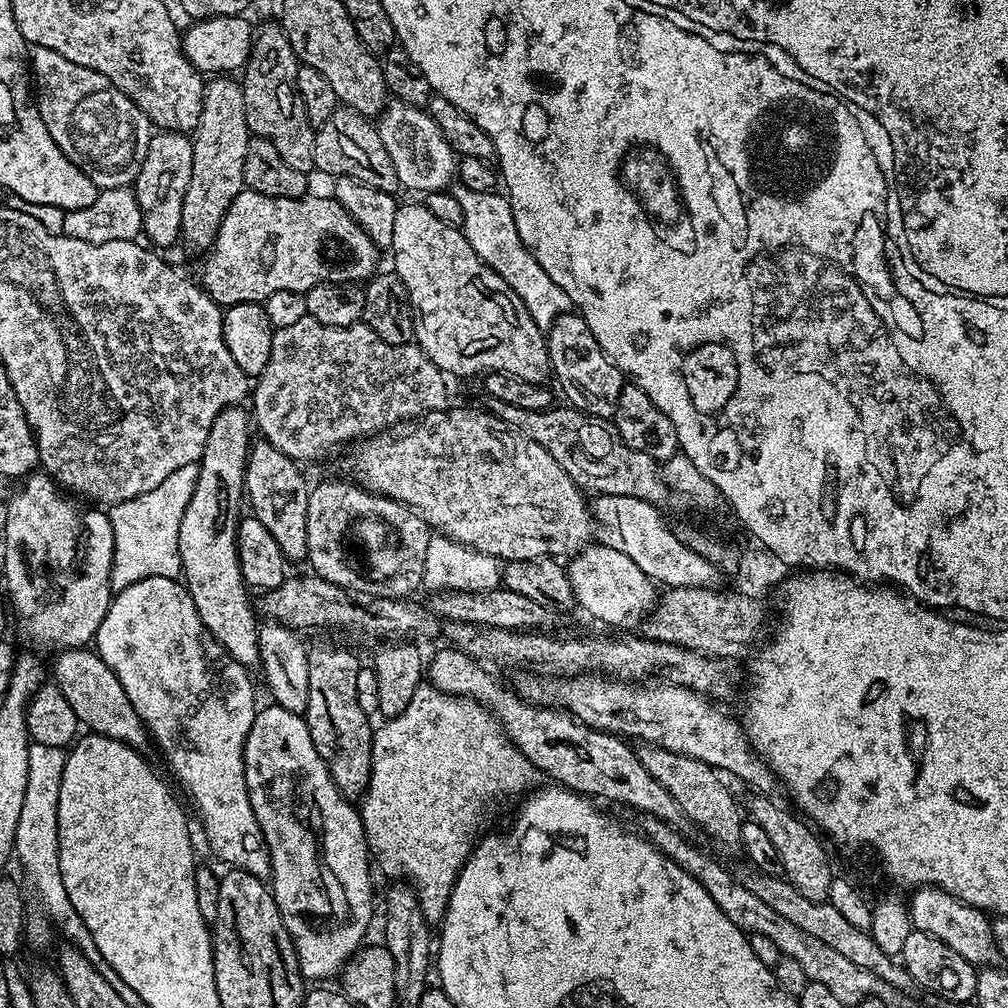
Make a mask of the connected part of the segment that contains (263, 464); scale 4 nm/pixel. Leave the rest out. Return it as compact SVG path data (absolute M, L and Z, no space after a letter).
M263 438L257 439L255 443L253 443L252 447L248 449L248 465L246 466L246 470L244 471L244 490L246 493L246 504L250 507L251 515L254 515L258 518L258 522L262 522L262 526L266 526L266 530L270 530L270 534L274 537L274 542L278 542L278 550L282 550L282 554L284 555L285 561L292 562L292 560L301 560L301 562L307 561L307 542L306 542L306 514L307 514L307 502L310 491L310 484L307 484L304 481L304 476L300 473L301 465L297 463L297 461L292 460L286 454L282 452L282 450L278 450L274 445L271 444L270 441L265 440Z

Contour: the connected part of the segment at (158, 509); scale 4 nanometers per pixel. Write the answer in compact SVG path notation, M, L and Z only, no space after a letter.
M199 463L181 466L170 478L162 478L154 490L146 490L126 502L111 505L108 521L114 530L114 558L110 582L119 590L146 578L161 576L177 579L181 575L178 530L182 526L182 514L190 506L194 486L198 486Z

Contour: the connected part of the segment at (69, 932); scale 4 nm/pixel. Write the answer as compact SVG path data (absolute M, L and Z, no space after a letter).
M31 743L30 765L28 769L28 786L18 819L15 834L15 857L24 866L25 872L38 894L38 898L55 928L93 963L97 971L108 982L112 981L112 967L102 958L94 944L93 935L86 924L78 918L78 912L70 903L69 894L63 885L61 867L58 861L58 793L61 790L62 772L65 770L65 749Z

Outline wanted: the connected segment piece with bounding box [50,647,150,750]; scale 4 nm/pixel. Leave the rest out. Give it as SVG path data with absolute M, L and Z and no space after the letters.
M71 648L63 649L59 651L54 666L50 668L50 672L54 674L53 681L62 694L66 697L66 702L70 704L74 709L74 714L79 718L81 725L90 731L93 735L104 736L108 738L114 738L115 741L122 741L126 745L130 745L132 748L141 749L142 746L149 744L150 737L148 730L144 723L138 717L137 711L134 710L134 706L131 705L129 698L126 697L126 692L122 688L121 682L118 680L117 675L111 670L103 658L99 656L99 653L93 649L83 648Z

